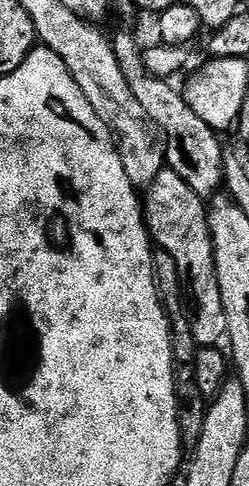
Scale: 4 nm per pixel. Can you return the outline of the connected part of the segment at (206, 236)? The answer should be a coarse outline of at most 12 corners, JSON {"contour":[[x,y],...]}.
{"contour":[[167,168],[142,198],[188,293],[197,347],[225,341],[205,199]]}

